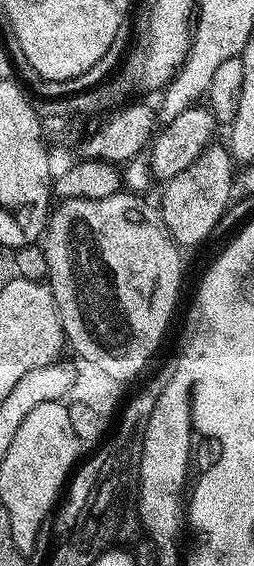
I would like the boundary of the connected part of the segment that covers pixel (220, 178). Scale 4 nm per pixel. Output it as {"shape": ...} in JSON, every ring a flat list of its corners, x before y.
{"shape":[[210,144,189,164,189,168,185,168,185,172,177,172,177,176,170,178,162,187,163,223,180,247,195,246,205,241,214,232,215,225,222,220,227,210,227,201,231,198,231,186,233,190,231,165,233,159,230,149,226,145]]}

